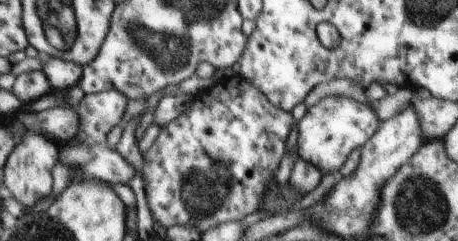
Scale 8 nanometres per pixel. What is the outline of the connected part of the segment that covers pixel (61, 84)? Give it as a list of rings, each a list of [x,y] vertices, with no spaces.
[[[39,53],[44,59],[44,75],[51,82],[53,91],[64,91],[79,86],[83,77],[83,67],[76,63]]]

